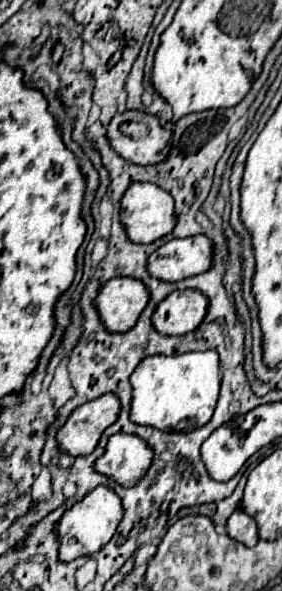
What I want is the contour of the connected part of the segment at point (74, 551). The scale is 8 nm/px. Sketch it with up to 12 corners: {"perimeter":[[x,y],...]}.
{"perimeter":[[90,491],[56,525],[60,561],[98,553],[112,539],[122,501]]}

